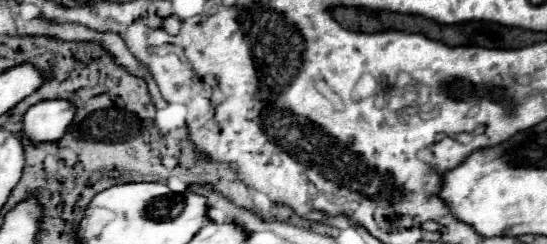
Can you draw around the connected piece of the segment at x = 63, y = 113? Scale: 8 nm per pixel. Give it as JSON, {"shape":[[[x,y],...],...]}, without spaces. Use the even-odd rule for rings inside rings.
{"shape":[[[44,100],[26,110],[20,132],[30,142],[54,142],[64,136],[72,118],[74,106],[68,100]]]}

